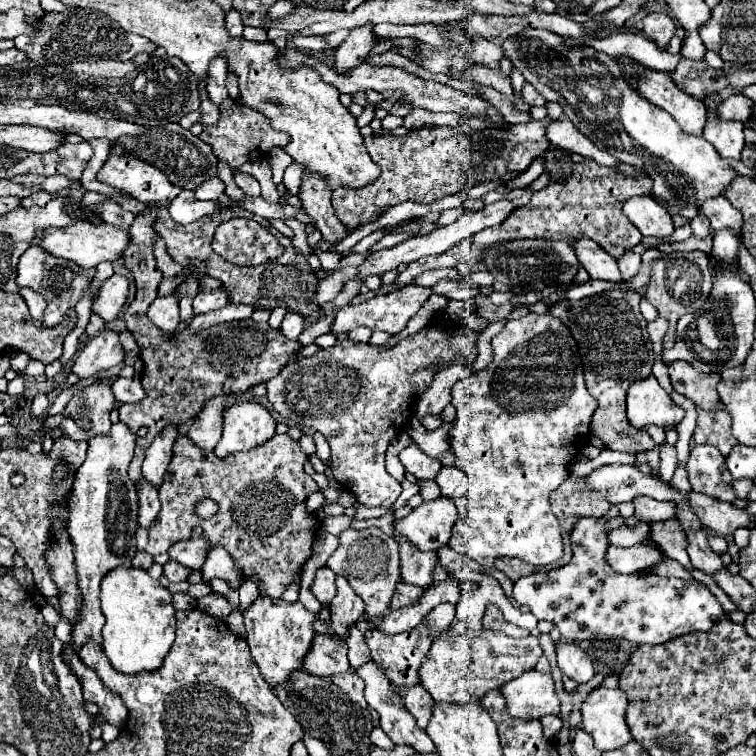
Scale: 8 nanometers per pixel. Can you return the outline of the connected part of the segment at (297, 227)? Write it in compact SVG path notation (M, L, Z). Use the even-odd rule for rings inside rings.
M288 219L285 223L293 230L294 237L292 239L292 244L295 250L302 255L307 255L311 252L311 249L307 243L307 233L305 230L305 225L299 223L295 219Z

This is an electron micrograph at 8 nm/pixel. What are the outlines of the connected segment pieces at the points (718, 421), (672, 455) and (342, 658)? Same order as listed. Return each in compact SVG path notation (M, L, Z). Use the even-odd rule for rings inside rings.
M699 409L693 441L715 445L727 457L731 447L737 443L735 437L731 435L731 415L725 409L719 409L719 411Z
M665 443L659 447L659 453L661 453L661 467L659 467L659 475L669 481L673 477L673 471L677 467L677 451L673 445Z
M317 635L311 653L307 653L305 671L319 677L331 677L335 673L349 671L347 643L339 643L337 639L327 635Z

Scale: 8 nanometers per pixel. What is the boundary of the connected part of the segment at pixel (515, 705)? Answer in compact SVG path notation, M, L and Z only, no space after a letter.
M527 671L515 681L507 681L499 689L507 703L507 713L515 719L541 719L545 715L559 715L559 699L553 677Z

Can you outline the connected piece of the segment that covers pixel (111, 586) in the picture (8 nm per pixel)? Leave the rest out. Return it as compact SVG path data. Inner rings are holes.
M115 569L107 573L101 587L101 611L107 619L103 627L103 651L115 671L123 675L137 675L161 669L163 659L175 641L175 609L171 605L171 593L161 587L157 579L151 579L145 569Z

